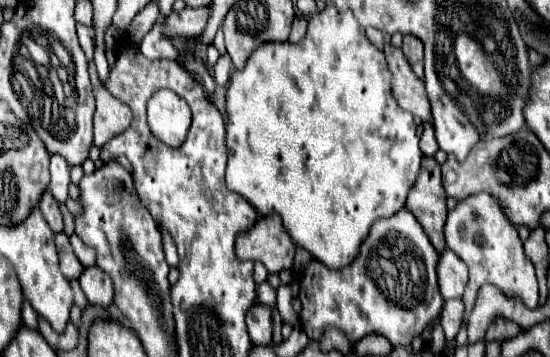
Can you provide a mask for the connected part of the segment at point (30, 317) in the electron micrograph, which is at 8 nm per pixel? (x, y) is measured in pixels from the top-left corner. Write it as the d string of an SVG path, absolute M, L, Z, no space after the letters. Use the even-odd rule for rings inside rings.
M27 300L23 302L23 324L31 330L37 330L37 312L31 308L31 304L27 304Z

